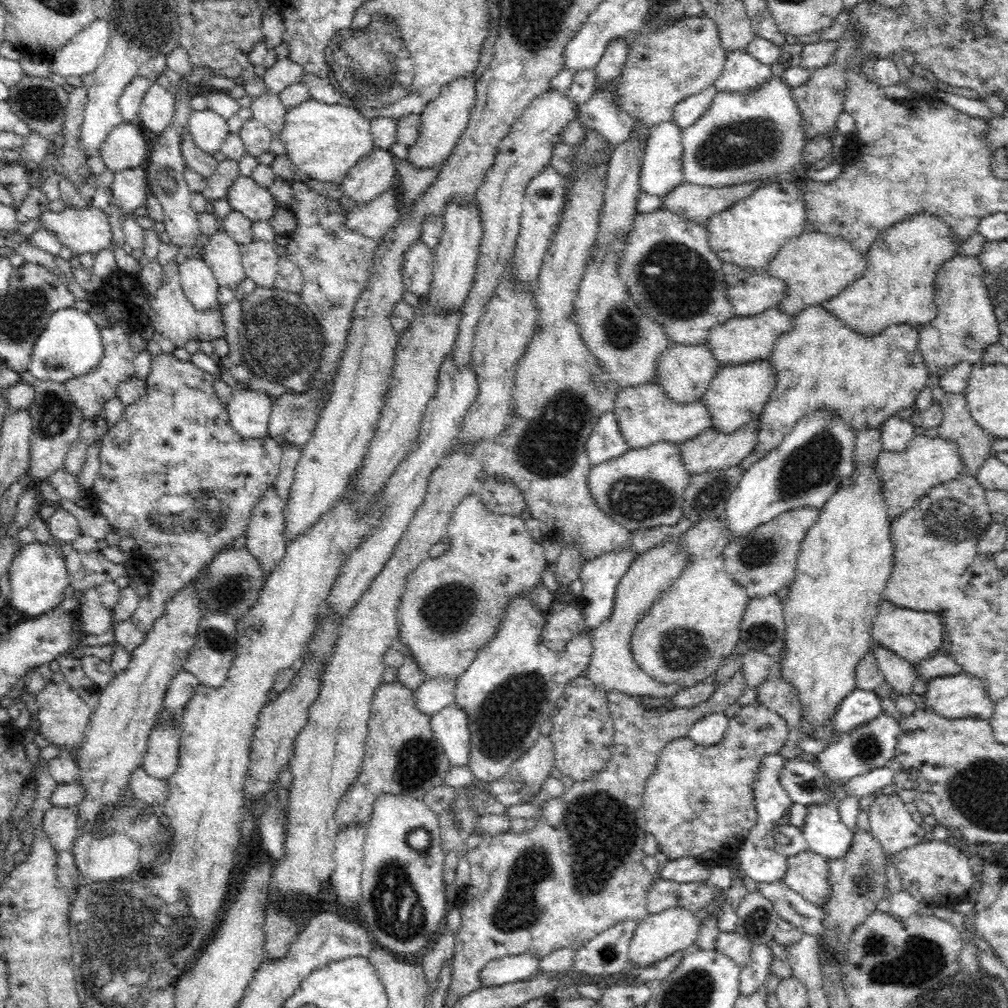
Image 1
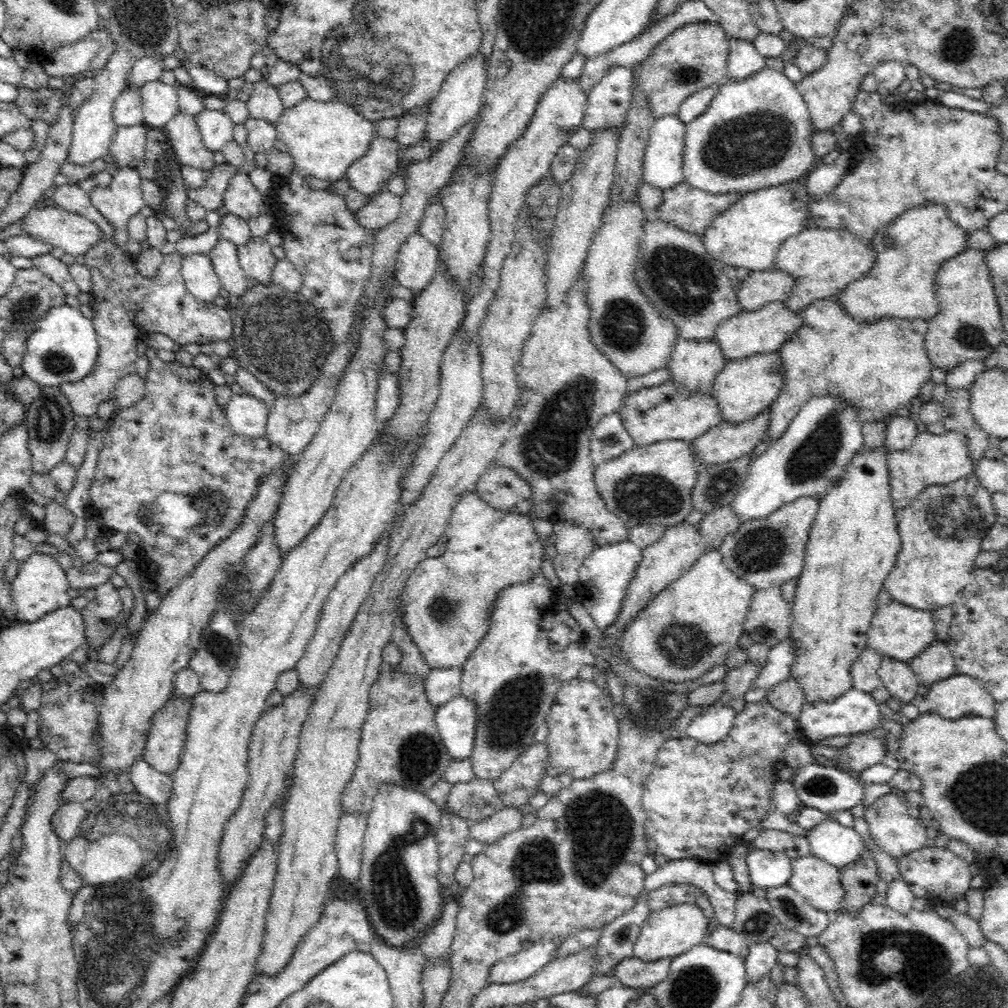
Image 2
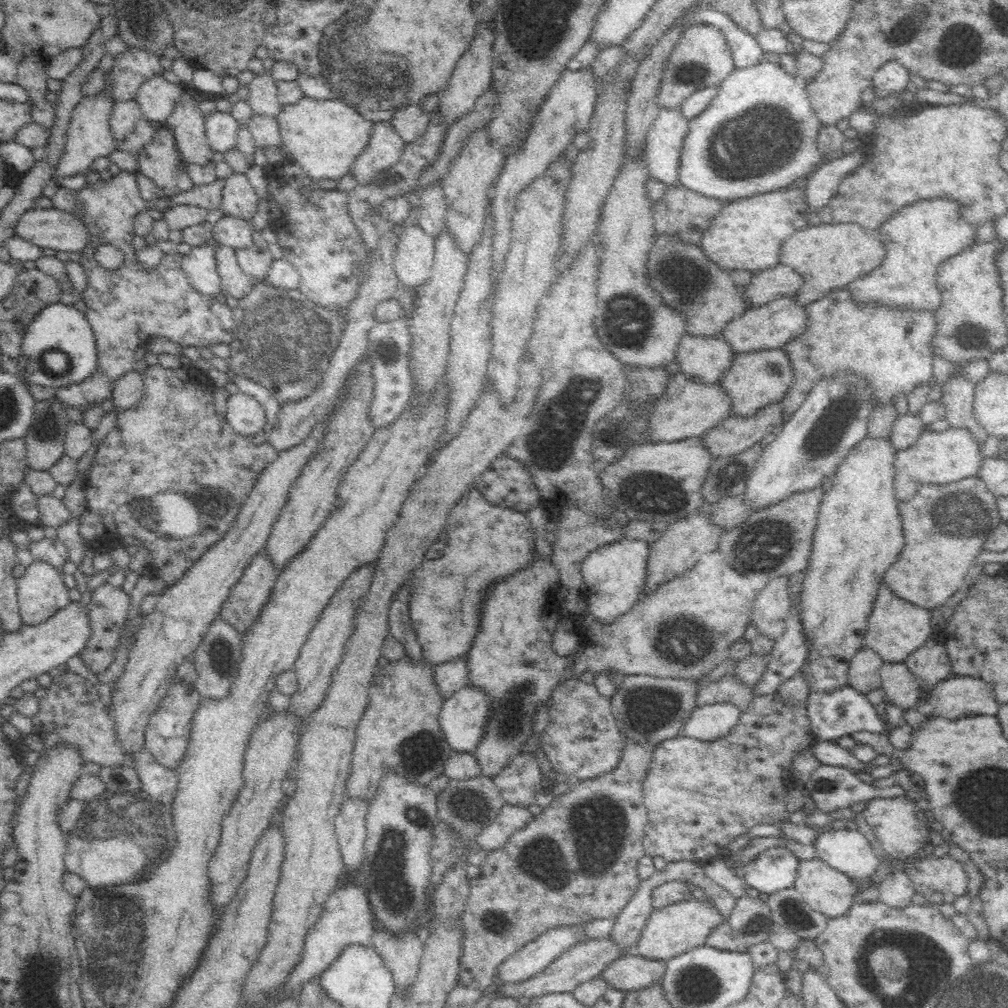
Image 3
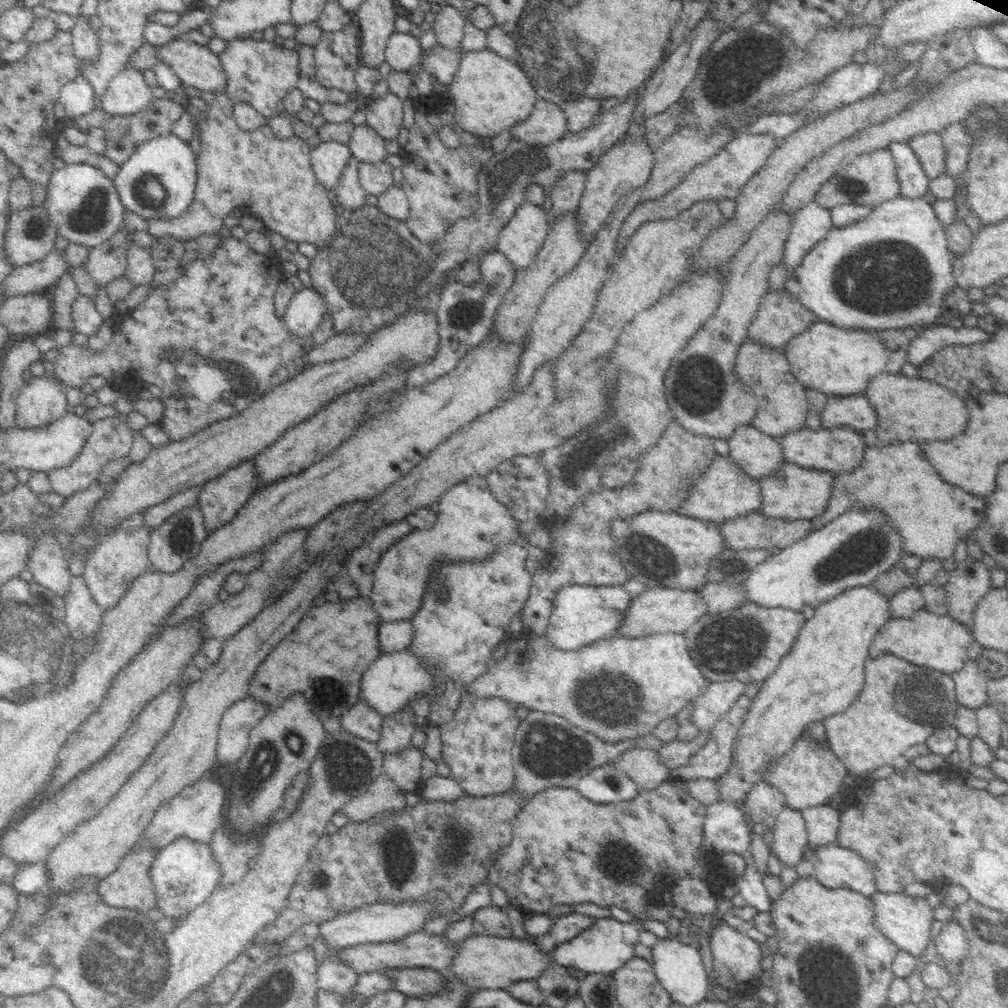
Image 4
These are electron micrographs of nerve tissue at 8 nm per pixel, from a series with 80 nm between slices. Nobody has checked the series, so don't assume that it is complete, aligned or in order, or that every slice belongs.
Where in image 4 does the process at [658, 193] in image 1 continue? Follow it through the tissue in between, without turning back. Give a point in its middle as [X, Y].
[813, 224]

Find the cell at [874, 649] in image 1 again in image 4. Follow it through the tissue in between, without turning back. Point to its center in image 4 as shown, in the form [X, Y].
[790, 843]

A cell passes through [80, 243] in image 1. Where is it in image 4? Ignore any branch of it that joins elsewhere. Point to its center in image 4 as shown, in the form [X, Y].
[197, 66]

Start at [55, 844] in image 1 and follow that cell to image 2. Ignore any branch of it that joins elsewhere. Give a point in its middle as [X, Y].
[68, 821]

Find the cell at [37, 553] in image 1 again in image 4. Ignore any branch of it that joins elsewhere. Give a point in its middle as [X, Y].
[42, 401]

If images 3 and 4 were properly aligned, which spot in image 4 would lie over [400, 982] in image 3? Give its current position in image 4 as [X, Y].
[213, 898]

